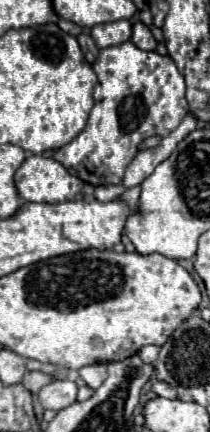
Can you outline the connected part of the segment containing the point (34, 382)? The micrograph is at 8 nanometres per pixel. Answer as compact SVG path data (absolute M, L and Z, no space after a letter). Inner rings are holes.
M38 370L26 372L26 376L22 380L22 384L26 386L26 390L30 394L38 394L38 390L42 390L42 386L46 386L50 382L54 382L54 374L46 374L46 372L38 372Z

